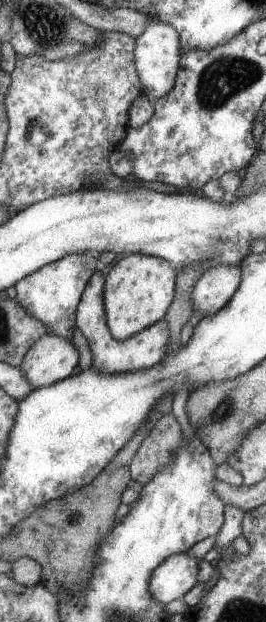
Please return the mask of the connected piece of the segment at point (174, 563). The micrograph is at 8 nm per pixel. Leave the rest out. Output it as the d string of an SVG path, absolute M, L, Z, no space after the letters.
M188 551L168 557L153 573L149 581L149 591L164 606L172 600L183 599L187 592L201 582L201 560Z

